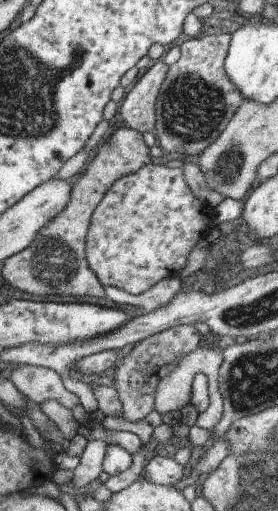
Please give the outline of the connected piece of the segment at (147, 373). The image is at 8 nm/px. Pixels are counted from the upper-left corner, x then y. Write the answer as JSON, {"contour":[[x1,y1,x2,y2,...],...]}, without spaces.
{"contour":[[182,324,136,342,128,355,120,357,120,362,112,370,115,375,113,387,118,392,126,420,130,422,140,421,154,410,156,386,176,369,176,365,188,353,192,353,201,346,201,339,202,335,196,327,192,324]]}

